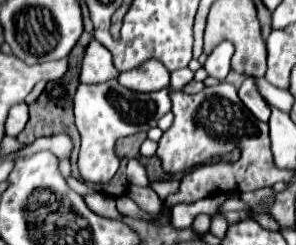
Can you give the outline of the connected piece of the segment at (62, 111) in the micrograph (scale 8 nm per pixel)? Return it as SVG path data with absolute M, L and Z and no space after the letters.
M84 31L84 33L80 35L78 43L74 45L74 49L72 49L70 55L68 55L68 61L72 61L72 67L68 67L68 73L66 73L62 79L48 83L46 89L44 89L44 93L36 99L36 103L30 105L30 121L28 121L28 125L24 127L24 131L18 135L18 141L20 141L20 143L30 143L30 141L34 141L36 137L50 137L50 135L66 133L66 135L72 139L72 143L74 143L70 155L70 163L73 171L73 175L71 176L76 179L78 179L77 160L80 149L80 134L76 131L76 125L74 125L74 113L72 113L74 103L72 103L72 97L74 97L76 85L78 85L78 63L80 63L80 59L82 59L82 51L86 49L86 43L90 41L90 37L92 37L90 31Z

